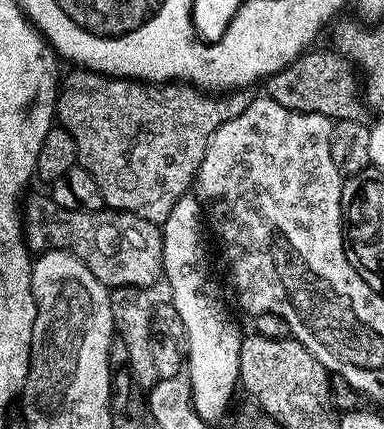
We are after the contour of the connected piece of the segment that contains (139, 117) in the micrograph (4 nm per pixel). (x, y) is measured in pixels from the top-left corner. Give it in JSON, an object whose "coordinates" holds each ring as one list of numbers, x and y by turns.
{"coordinates":[[73,68,70,71,66,78,64,75,63,89,57,95,55,118,64,130,71,132,71,140,75,140,78,163,84,170,91,172,91,176,95,176,95,184,99,184,99,192,103,192,103,200,108,209,131,212,135,216,143,216,143,220,151,220,158,224,165,223,167,216,171,216,171,208,175,208,177,201,190,193,197,177,199,164,207,152,211,132,227,124,227,120,239,116,252,104,255,97,254,91,249,88,238,88,225,93,210,92,187,82,142,82,135,78,111,78,108,74,96,74,94,70,84,68]]}

